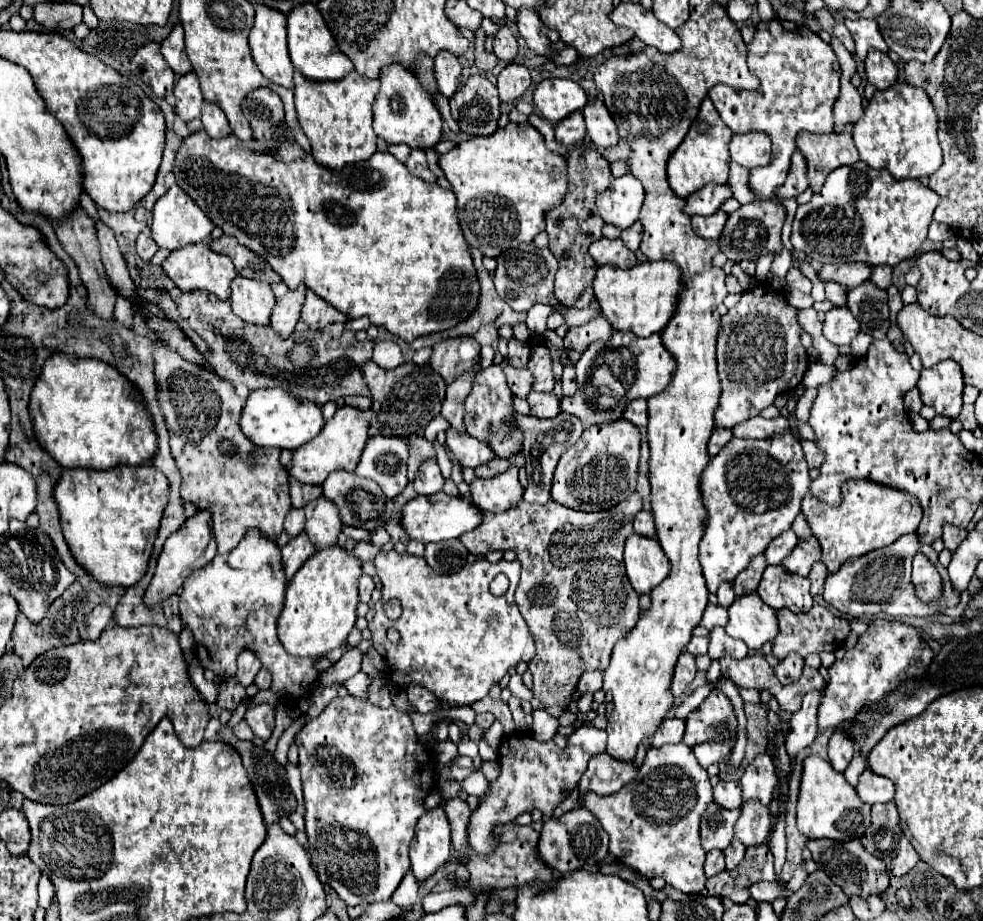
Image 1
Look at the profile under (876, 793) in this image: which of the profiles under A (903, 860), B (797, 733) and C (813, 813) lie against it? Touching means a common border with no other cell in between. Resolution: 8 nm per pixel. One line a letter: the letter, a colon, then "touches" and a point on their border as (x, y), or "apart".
A: touches (882, 802)
B: apart
C: touches (861, 798)

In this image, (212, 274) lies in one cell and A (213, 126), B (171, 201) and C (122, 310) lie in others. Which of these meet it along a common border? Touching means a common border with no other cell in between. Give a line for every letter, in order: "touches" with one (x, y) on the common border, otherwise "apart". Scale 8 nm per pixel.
A: apart
B: touches (188, 245)
C: apart

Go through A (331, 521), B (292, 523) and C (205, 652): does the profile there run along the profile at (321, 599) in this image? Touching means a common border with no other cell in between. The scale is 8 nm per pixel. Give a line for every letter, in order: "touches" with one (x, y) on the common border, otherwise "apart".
A: touches (328, 547)
B: apart
C: touches (277, 631)

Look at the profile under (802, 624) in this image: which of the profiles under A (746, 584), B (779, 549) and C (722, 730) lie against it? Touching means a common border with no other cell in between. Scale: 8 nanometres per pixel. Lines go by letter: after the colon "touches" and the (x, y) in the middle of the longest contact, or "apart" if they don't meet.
A: apart
B: apart
C: apart

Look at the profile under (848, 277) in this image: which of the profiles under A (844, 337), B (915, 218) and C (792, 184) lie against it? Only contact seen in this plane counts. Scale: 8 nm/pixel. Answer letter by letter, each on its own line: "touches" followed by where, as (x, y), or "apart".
A: apart
B: touches (849, 263)
C: apart

